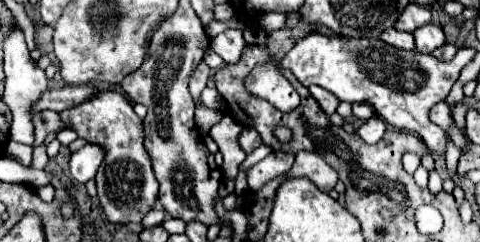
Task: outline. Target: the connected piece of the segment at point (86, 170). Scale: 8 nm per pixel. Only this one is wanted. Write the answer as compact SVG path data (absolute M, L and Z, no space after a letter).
M88 143L84 145L80 151L72 153L70 157L70 173L78 183L86 183L88 179L94 179L100 163L106 157L106 149L96 145L96 143Z

